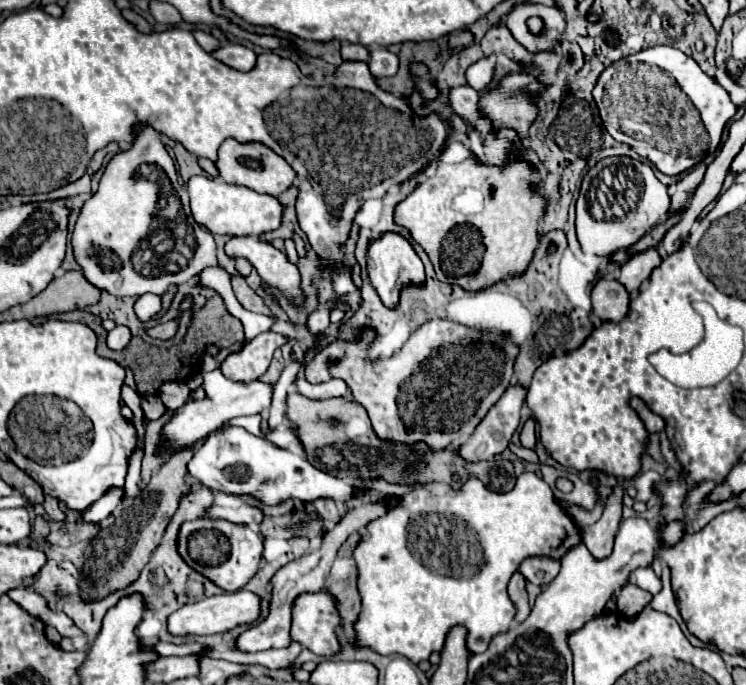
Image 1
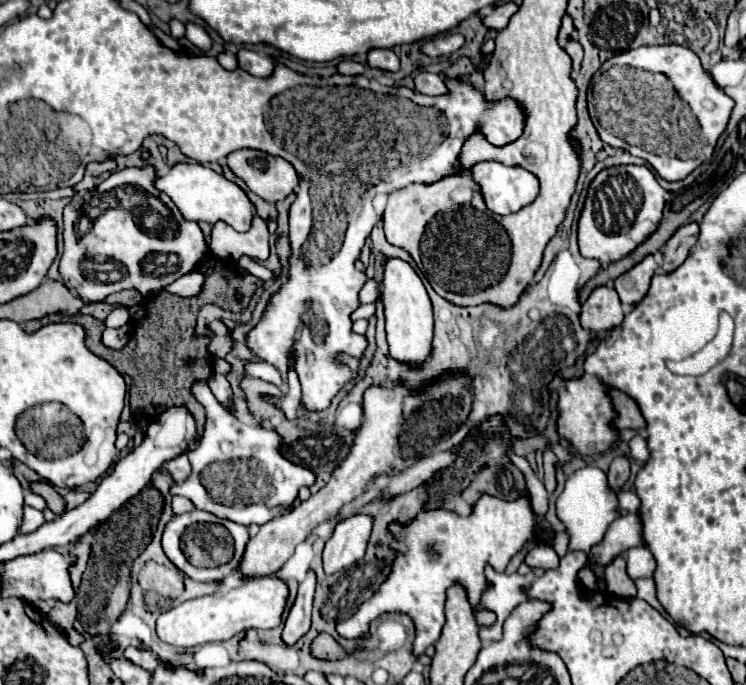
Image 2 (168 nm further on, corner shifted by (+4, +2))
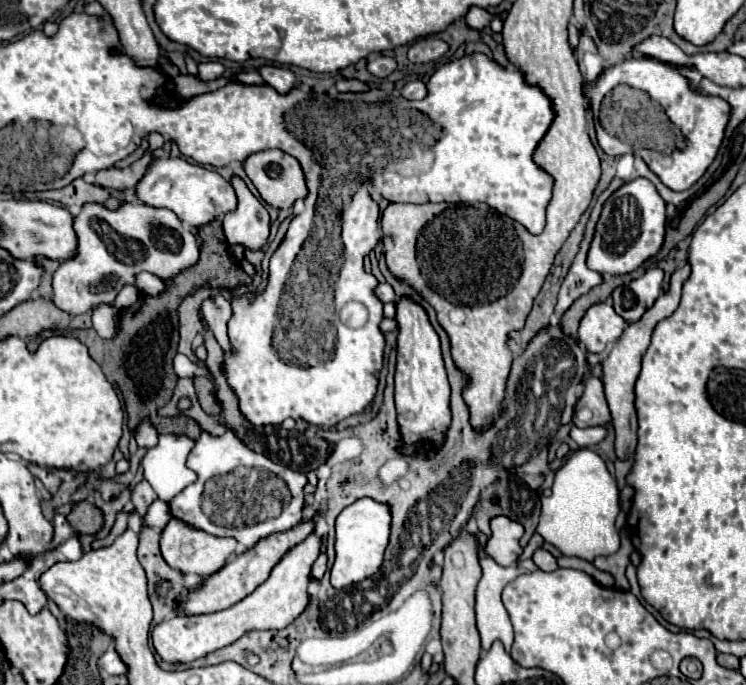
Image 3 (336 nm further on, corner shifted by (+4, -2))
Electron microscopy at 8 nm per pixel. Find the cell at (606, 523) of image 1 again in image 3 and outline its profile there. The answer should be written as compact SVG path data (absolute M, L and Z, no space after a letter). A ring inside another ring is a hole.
M684 264L682 268L678 268L672 278L670 278L670 288L660 296L660 300L656 300L656 304L636 322L636 324L628 324L628 328L624 330L624 334L620 336L620 340L610 348L610 352L606 356L602 356L602 382L604 382L604 394L606 394L606 402L610 406L610 416L612 416L612 424L616 430L616 456L618 458L628 458L634 454L636 448L636 438L638 438L638 414L636 414L636 406L634 406L634 384L638 380L640 374L640 362L644 352L650 346L650 336L656 328L656 324L664 318L668 318L680 302L680 290L684 280L690 274L690 266Z

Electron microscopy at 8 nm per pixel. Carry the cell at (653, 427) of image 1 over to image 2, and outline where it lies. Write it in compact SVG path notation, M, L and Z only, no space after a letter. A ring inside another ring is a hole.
M610 392L610 396L612 396L612 402L616 404L616 412L618 412L618 418L612 424L618 430L646 428L646 420L644 420L638 404L630 396L626 396L624 392Z

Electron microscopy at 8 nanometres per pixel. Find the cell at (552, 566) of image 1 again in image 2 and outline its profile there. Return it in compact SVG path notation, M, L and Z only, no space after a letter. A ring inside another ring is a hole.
M534 546L532 550L528 550L526 560L524 560L530 568L540 568L540 570L550 570L550 568L558 568L558 554L554 552L552 546Z

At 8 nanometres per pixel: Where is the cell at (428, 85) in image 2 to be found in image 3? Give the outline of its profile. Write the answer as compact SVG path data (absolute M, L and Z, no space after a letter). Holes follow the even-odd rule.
M414 80L414 82L408 82L400 94L406 98L406 100L422 100L426 96L426 84L422 80Z

